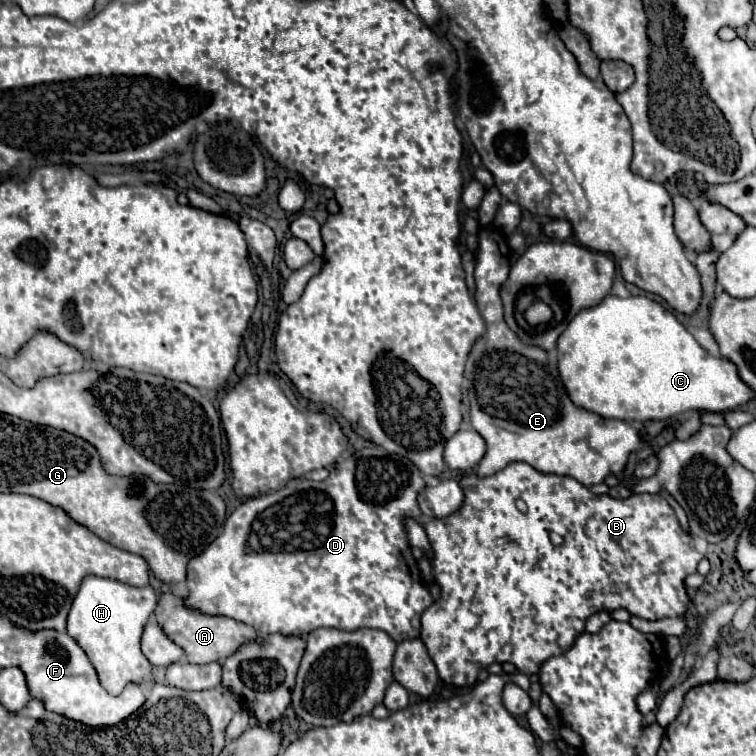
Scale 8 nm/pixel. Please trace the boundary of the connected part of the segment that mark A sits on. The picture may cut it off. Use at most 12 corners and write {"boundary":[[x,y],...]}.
{"boundary":[[171,592],[155,620],[189,664],[217,662],[247,640],[251,626],[203,614]]}

